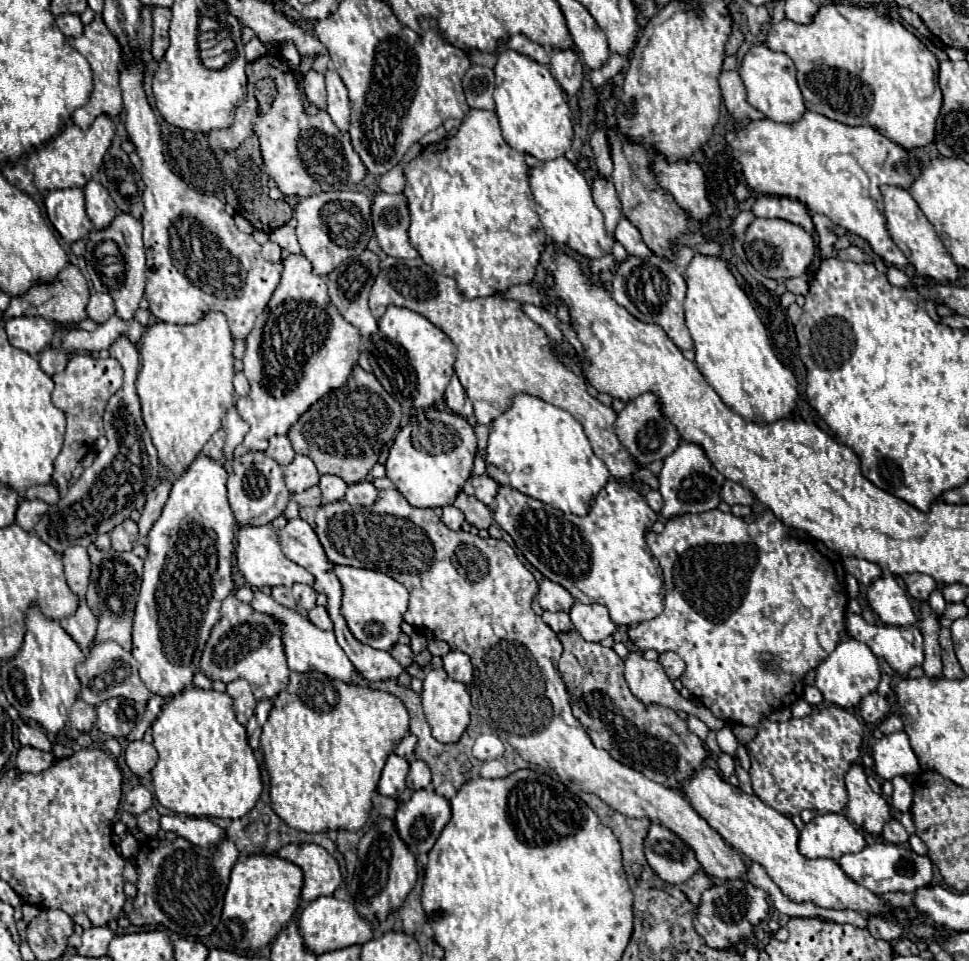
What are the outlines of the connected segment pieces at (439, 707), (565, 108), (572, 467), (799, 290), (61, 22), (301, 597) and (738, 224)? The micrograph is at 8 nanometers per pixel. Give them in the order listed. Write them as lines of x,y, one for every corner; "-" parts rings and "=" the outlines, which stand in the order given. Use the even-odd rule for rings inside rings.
433,669
425,681
421,691
421,703
425,719
431,727
431,733
441,743
455,743
461,739
463,731
469,725
469,713
471,713
471,697
463,683
457,683
445,675
443,669
=
505,49
495,63
495,111
501,123
505,141
519,153
529,153
539,161
549,161
565,155
573,143
571,109
563,89
553,79
547,65
529,59
523,53
=
527,393
515,395
511,405
489,429
485,465
491,479
499,485
507,481
511,489
553,505
563,513
585,515
611,477
607,465
593,453
581,423
567,411
539,397
=
799,275
799,277
793,277
793,279
787,279
785,281
787,285
787,291
795,293
795,295
805,295
807,289
809,289
809,275
=
59,15
57,27
65,37
81,37
83,35
83,23
79,15
=
295,583
295,585
293,585
293,597
295,597
295,601
297,601
297,605
299,605
301,609
309,611
309,609
315,607
315,597
317,597
317,593
315,593
315,589
313,589
311,585
=
743,211
743,213
739,213
739,215
735,217
735,221
731,223
729,231
735,235
743,235
753,219
755,219
755,215
753,215
751,211

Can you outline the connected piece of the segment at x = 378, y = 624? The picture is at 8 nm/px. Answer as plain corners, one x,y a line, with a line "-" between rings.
335,567
335,575
339,577
343,589
341,615
345,617
353,637
373,649
391,651
391,647
397,643
401,635
403,613
407,611
407,601
409,601
407,589
393,577
369,569

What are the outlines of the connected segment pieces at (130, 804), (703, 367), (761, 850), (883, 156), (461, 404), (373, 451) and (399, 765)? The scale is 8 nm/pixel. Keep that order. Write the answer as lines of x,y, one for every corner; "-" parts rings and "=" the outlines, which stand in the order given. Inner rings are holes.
143,785
133,787
129,791
129,795
125,797
125,801
123,801
123,811
137,817
137,815
141,815
141,813
145,813
149,809
153,809
153,795
=
695,253
691,263
687,265
685,273
687,281
687,295
685,295
685,323
695,343
695,363
699,371
709,379
709,385
733,407
733,411
741,411
745,419
757,419
773,423
777,419
783,419
785,415
793,415
795,401
797,401
797,381
795,375
781,365
781,361
775,357
765,325
761,323
759,315
755,313
747,293
739,287
735,275
727,267
727,263
719,257
707,257
701,253
=
703,767
693,771
689,779
681,783
683,795
689,799
693,809
739,853
751,861
761,863
767,875
777,887
793,901
813,901
827,909
853,909
867,915
879,915
893,911
877,895
865,891
865,887
853,883
833,859
805,859
797,851
797,827
789,817
777,813
765,805
757,795
747,795
739,787
731,785
715,769
=
805,111
803,117
795,123
775,123
767,117
759,119
759,121
749,121
743,127
727,131
725,141
733,149
735,159
741,163
747,185
755,193
795,197
801,203
805,203
809,211
823,213
835,225
863,237
885,263
899,267
899,269
903,269
909,263
907,257
903,255
903,251
887,235
879,185
897,185
897,187
909,189
913,179
917,177
917,171
921,169
923,159
917,159
907,149
903,149
897,143
893,143
891,139
883,137
873,127
849,127
849,125
827,119
825,115
819,115
813,111
=
453,375
449,385
447,385
447,391
445,391
445,403
447,407
457,413
457,415
463,415
463,417
469,417
473,415
473,407
471,407
471,401
463,389
463,385
459,383
459,379
=
353,367
351,377
339,389
329,391
313,403
289,429
295,453
313,459
319,475
337,475
347,485
359,483
377,463
381,449
401,423
401,405
381,387
371,371
=
391,753
383,767
383,773
381,773
381,779
377,785
377,793
397,799
405,791
407,773
409,773
409,761

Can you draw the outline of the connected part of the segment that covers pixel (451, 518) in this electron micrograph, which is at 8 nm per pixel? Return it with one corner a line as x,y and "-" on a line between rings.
443,507
443,515
441,515
441,521
449,527
449,529
453,529
453,531
457,531
457,529
461,529
461,523
465,521
465,517
461,515
461,511
457,511
455,507

